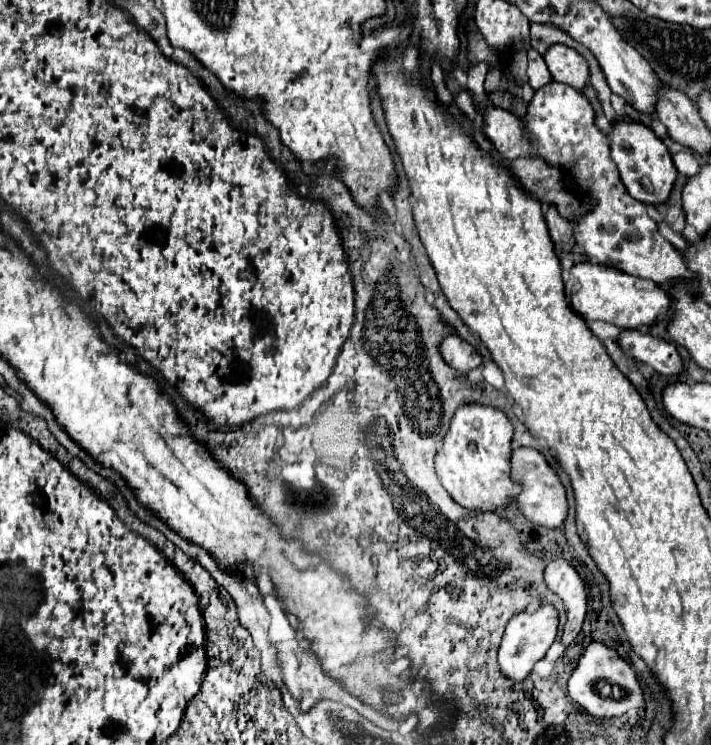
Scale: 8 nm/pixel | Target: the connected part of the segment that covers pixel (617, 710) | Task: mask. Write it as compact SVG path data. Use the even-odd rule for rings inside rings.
M591 642L583 650L567 680L567 692L573 702L577 702L581 708L597 718L623 716L643 704L643 692L631 666L613 648L607 648L601 642Z

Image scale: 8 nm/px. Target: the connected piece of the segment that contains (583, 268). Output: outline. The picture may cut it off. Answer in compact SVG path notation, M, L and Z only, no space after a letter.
M577 262L571 268L571 276L565 282L565 298L569 306L585 320L603 320L619 328L639 328L655 324L659 314L667 314L671 306L671 296L663 286L655 286L653 280L631 276L619 272L617 268L605 264Z

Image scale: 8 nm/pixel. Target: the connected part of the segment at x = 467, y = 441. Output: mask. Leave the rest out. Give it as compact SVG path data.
M461 404L449 424L447 434L441 440L441 450L435 454L435 472L445 486L445 490L465 508L471 510L503 510L515 500L521 488L509 478L509 458L511 458L511 436L513 426L503 410L485 404Z

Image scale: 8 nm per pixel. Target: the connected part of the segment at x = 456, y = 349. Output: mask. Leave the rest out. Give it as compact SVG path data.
M457 334L443 340L441 352L443 352L443 358L447 360L447 364L459 372L469 372L473 368L479 368L483 362L481 354L469 342L459 338Z

